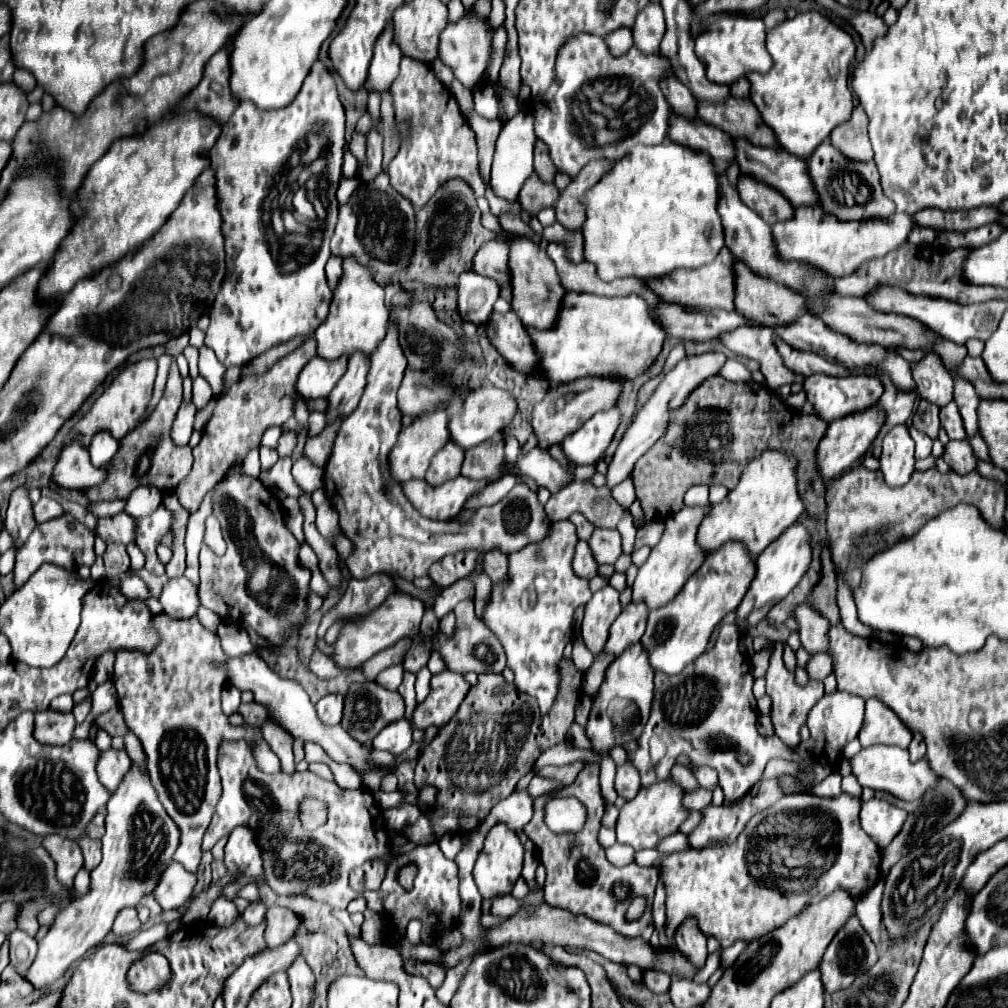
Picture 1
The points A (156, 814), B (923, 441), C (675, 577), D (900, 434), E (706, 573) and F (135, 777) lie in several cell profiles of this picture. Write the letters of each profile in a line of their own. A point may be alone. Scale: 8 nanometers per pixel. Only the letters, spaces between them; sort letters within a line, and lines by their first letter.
A F
B
C
D
E

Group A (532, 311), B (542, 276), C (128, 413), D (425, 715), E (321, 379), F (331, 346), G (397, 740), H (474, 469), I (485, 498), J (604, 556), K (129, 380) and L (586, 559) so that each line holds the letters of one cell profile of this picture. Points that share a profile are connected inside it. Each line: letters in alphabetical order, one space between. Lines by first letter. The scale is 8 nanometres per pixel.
A B
C K
D
E
F
G
H
I
J
L

